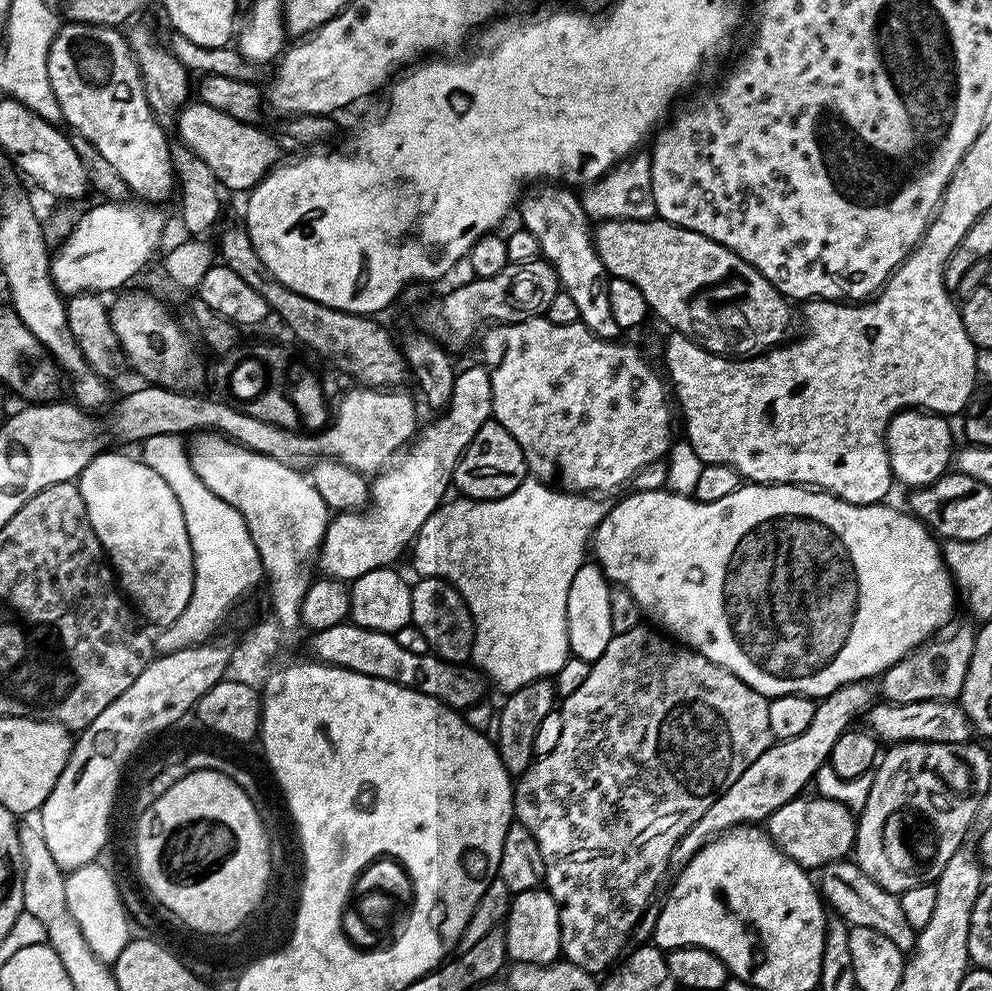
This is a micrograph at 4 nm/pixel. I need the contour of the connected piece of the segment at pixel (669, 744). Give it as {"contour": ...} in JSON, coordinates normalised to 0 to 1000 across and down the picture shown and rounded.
{"contour":[[[646,632],[620,639],[607,664],[596,667],[596,672],[595,680],[591,680],[591,688],[587,688],[587,692],[583,692],[579,700],[568,703],[567,713],[564,715],[567,745],[563,745],[563,753],[558,753],[554,761],[540,763],[534,774],[519,788],[518,823],[523,831],[534,838],[546,862],[548,892],[558,910],[563,910],[565,919],[565,959],[568,968],[574,969],[579,975],[587,975],[587,979],[592,981],[606,983],[609,980],[612,982],[626,968],[633,945],[635,949],[641,939],[641,932],[654,919],[656,912],[653,911],[656,910],[669,879],[675,876],[679,854],[683,854],[683,850],[698,837],[700,829],[704,829],[704,825],[708,825],[708,821],[712,821],[712,817],[716,817],[716,813],[724,809],[727,801],[740,793],[744,785],[748,785],[748,777],[752,777],[752,773],[756,773],[760,765],[767,763],[778,752],[780,744],[776,737],[775,703],[764,700],[764,696],[752,692],[752,688],[736,680],[736,676],[716,668],[716,664],[674,644],[660,633]]]}

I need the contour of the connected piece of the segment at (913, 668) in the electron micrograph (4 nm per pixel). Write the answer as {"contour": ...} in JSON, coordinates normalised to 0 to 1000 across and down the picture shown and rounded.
{"contour":[[[968,630],[965,634],[956,632],[939,646],[922,654],[901,672],[897,672],[885,683],[885,698],[897,710],[912,710],[913,708],[933,708],[934,706],[964,706],[970,696],[970,688],[974,688],[974,672],[978,670],[978,660],[982,660],[984,640],[981,631]]]}

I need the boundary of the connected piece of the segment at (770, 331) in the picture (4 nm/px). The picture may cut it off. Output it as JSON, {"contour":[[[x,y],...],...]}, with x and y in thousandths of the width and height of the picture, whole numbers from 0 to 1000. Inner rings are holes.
{"contour":[[[664,220],[606,222],[600,227],[599,241],[603,260],[607,260],[607,268],[611,268],[614,280],[622,279],[631,281],[631,285],[639,285],[639,289],[651,297],[658,320],[670,323],[677,335],[695,339],[712,354],[735,361],[757,361],[791,346],[794,330],[798,327],[795,304],[767,274],[760,272],[756,264],[732,252],[732,248]]]}

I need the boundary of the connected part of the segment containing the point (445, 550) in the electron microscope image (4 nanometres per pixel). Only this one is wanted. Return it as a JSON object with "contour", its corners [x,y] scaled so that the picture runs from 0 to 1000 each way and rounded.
{"contour":[[[533,482],[526,486],[526,490],[522,490],[522,494],[518,494],[518,498],[510,498],[510,503],[502,503],[501,505],[474,505],[471,503],[459,503],[460,505],[453,504],[451,507],[444,510],[443,513],[438,515],[438,519],[433,519],[433,523],[429,523],[429,527],[425,527],[425,535],[421,535],[419,544],[413,553],[413,562],[415,561],[415,573],[420,578],[420,582],[426,583],[428,581],[442,581],[445,585],[451,585],[457,593],[462,595],[462,599],[470,607],[470,612],[474,616],[476,621],[476,631],[480,634],[480,639],[478,640],[478,648],[476,649],[476,661],[474,663],[475,669],[479,673],[483,674],[485,678],[488,679],[491,689],[496,690],[498,693],[504,697],[504,700],[511,700],[517,698],[518,696],[526,696],[534,688],[539,686],[547,686],[549,684],[559,683],[563,676],[567,676],[569,669],[573,667],[574,657],[573,657],[573,637],[571,636],[571,599],[575,599],[575,587],[579,587],[579,579],[583,579],[583,575],[589,568],[591,568],[591,562],[595,557],[595,550],[597,547],[597,542],[601,540],[601,532],[607,527],[607,523],[611,519],[611,509],[608,509],[608,504],[602,503],[597,498],[586,498],[583,496],[570,496],[557,489],[549,488],[547,484],[541,484],[539,482]]]}

